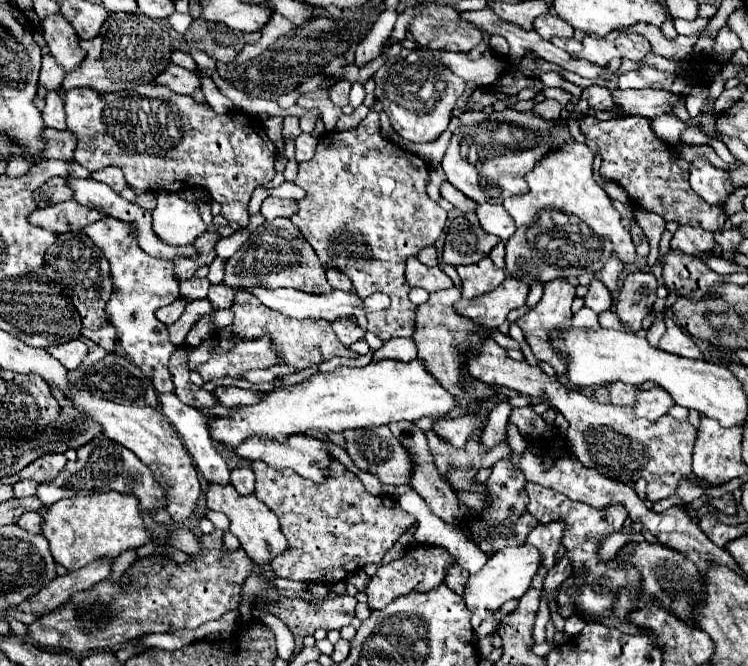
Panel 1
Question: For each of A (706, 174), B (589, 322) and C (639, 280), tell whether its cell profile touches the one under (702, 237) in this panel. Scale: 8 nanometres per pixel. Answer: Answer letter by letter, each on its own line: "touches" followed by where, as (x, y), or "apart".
A: apart
B: apart
C: apart

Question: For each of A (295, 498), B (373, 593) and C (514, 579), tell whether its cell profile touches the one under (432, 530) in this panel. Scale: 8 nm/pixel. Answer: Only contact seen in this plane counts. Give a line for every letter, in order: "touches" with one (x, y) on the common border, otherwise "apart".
A: touches (407, 511)
B: touches (439, 546)
C: touches (481, 567)

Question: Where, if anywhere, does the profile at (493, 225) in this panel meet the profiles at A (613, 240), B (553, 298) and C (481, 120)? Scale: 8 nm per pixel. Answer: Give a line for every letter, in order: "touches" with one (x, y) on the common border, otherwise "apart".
A: touches (512, 221)
B: apart
C: touches (490, 203)

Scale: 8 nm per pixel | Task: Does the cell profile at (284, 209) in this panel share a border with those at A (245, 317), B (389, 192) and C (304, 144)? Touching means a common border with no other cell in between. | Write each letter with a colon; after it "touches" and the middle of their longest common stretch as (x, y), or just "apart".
A: apart
B: touches (297, 209)
C: apart

